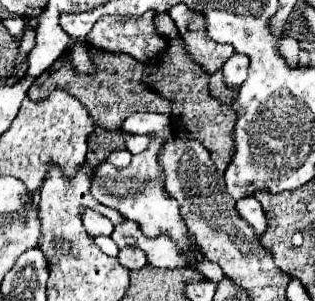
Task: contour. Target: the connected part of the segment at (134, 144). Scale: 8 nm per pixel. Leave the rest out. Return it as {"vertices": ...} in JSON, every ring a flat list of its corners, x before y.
{"vertices":[[129,136,125,140,125,150,131,152,131,154,141,152,145,146,147,146,147,136]]}

